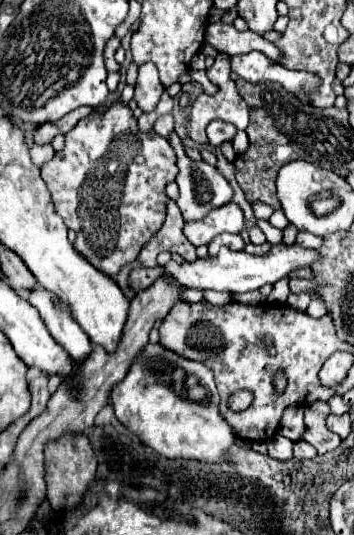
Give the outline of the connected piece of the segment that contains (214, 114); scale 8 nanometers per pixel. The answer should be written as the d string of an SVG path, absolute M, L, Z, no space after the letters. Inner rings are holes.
M218 54L212 68L206 70L206 76L210 78L210 82L214 86L218 86L218 92L216 94L198 94L196 100L192 102L190 106L190 116L188 116L188 124L186 124L186 132L188 136L198 142L198 144L208 144L208 136L206 136L206 126L212 122L212 120L226 120L230 124L234 124L238 130L246 130L248 126L248 120L250 120L250 114L248 114L248 106L244 102L244 98L238 94L236 90L236 82L230 78L230 56L228 54Z

